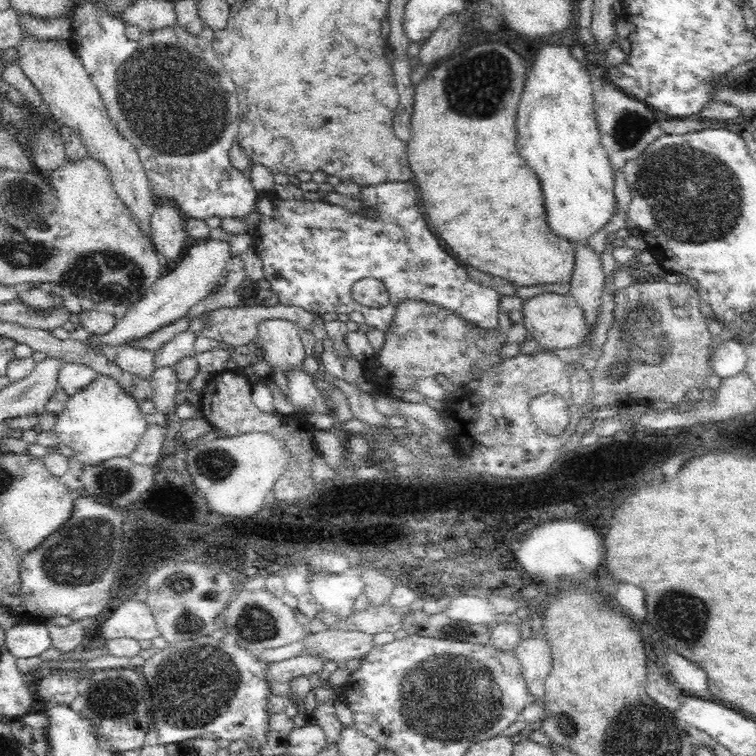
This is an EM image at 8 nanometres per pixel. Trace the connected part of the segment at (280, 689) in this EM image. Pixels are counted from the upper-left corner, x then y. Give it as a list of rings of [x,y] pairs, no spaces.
[[[297,656],[289,660],[272,663],[267,671],[267,682],[274,695],[293,698],[290,682],[299,676],[315,675],[323,670],[325,658],[322,656]]]

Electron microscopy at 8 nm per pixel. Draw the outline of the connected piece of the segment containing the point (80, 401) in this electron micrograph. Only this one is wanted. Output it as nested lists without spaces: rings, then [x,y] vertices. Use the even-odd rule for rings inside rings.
[[[98,373],[86,388],[69,395],[66,408],[56,415],[55,431],[59,445],[70,449],[72,457],[83,465],[100,464],[114,457],[129,457],[149,426],[138,409],[138,403],[116,379]]]

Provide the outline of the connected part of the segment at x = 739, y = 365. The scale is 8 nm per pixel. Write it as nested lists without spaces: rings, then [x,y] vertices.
[[[732,338],[717,344],[717,348],[711,356],[711,361],[713,373],[720,376],[723,381],[725,378],[736,376],[739,372],[745,370],[747,352],[742,343]]]

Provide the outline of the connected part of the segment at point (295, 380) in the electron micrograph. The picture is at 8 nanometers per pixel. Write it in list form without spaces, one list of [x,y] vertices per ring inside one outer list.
[[[292,369],[287,375],[289,399],[295,410],[306,408],[309,414],[333,414],[332,404],[327,395],[314,385],[311,375],[304,369]]]

